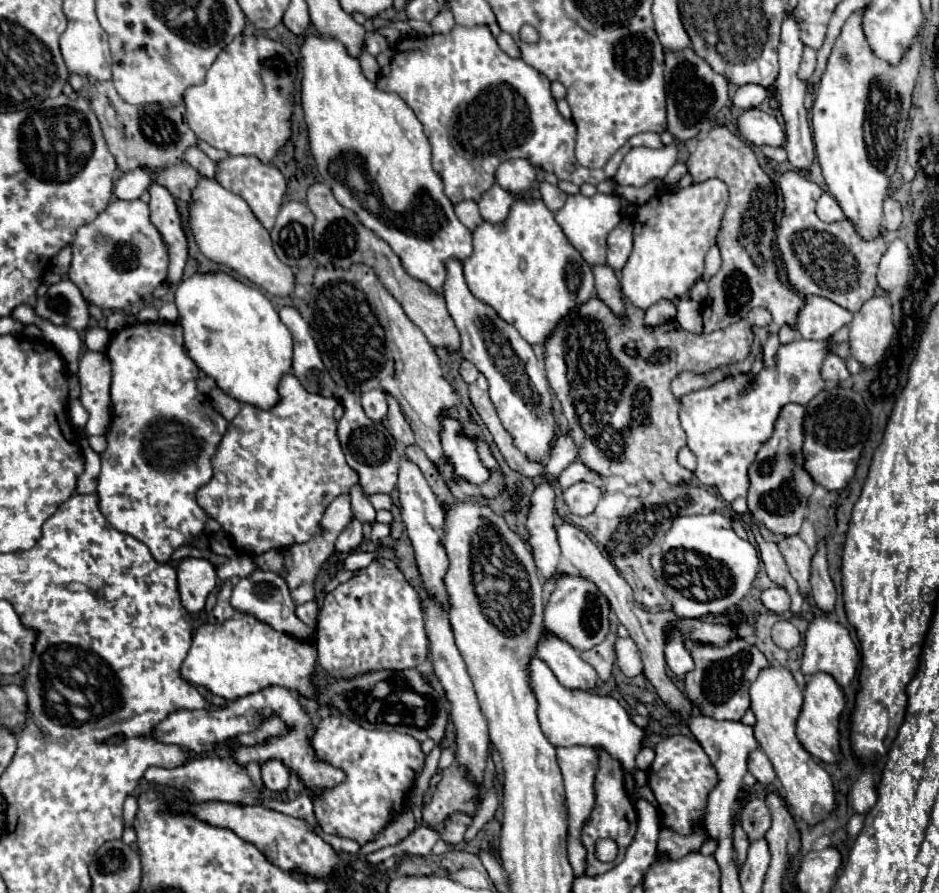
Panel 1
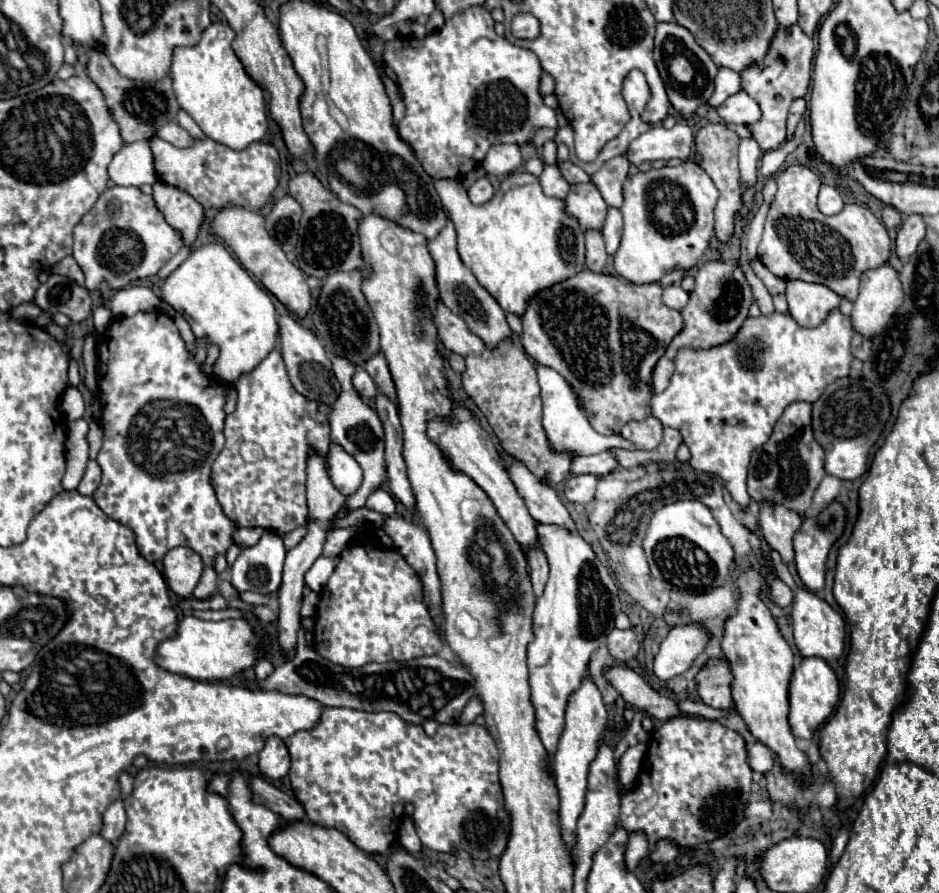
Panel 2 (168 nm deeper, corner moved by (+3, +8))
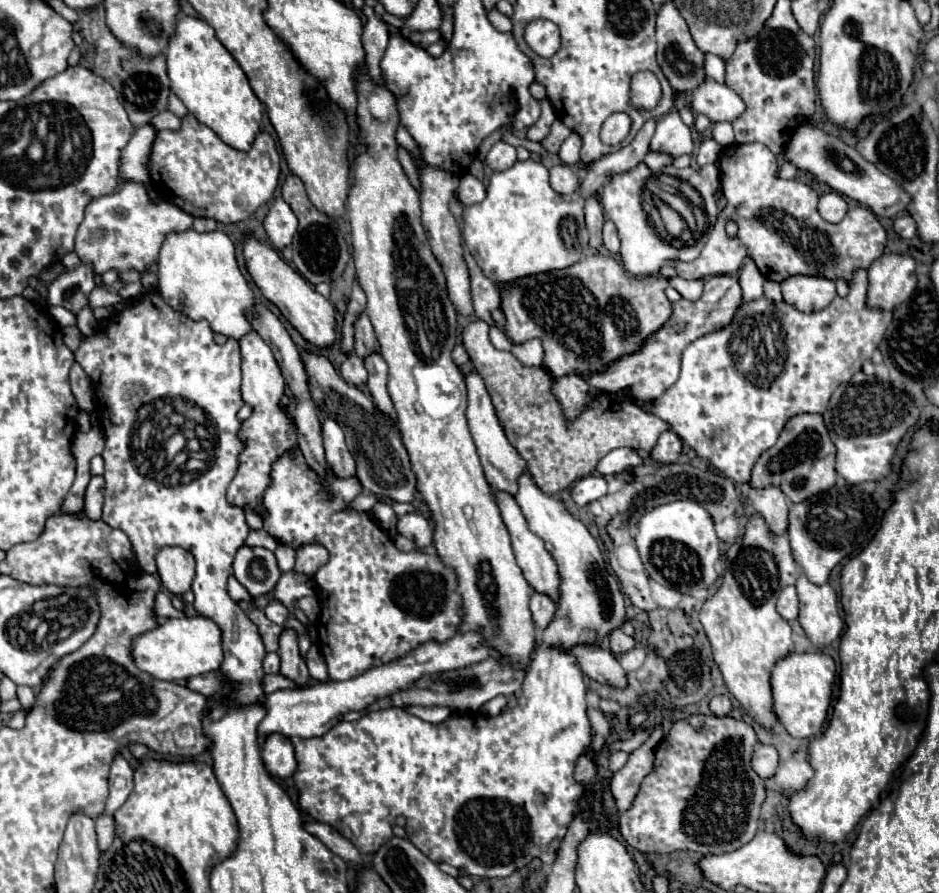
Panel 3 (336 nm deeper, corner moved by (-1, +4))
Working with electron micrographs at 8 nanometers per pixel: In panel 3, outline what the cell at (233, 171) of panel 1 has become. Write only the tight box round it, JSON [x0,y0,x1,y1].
[149,114,279,224]

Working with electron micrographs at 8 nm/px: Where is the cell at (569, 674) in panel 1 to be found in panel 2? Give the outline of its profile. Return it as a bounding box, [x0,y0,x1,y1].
[553,674,607,850]

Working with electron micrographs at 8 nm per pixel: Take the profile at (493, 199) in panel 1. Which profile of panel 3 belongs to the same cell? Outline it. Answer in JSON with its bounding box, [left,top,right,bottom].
[459,174,485,206]

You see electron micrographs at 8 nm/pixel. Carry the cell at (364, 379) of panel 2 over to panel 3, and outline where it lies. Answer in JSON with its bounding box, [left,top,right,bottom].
[339,352,367,386]

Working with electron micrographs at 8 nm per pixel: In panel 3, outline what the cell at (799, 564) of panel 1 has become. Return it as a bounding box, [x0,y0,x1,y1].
[747,486,789,534]

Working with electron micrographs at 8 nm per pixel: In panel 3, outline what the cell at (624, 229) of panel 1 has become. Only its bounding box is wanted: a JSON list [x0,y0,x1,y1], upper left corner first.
[603,220,619,254]

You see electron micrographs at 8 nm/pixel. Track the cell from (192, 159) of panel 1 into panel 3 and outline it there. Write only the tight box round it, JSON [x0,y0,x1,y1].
[151,110,181,130]

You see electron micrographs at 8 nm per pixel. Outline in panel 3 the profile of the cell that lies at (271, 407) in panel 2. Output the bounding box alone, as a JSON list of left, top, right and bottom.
[227,330,297,512]

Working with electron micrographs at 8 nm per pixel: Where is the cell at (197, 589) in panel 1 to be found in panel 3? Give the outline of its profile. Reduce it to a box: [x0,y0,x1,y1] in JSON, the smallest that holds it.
[155,546,195,596]

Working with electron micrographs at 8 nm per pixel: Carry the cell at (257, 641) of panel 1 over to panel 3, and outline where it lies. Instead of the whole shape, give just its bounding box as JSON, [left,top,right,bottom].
[131,616,223,682]

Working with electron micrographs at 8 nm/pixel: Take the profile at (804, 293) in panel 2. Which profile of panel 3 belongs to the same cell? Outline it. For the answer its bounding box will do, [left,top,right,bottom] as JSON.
[781,274,837,312]

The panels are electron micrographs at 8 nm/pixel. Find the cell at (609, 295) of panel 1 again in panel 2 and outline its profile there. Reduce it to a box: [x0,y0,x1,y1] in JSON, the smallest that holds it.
[585,230,607,272]

